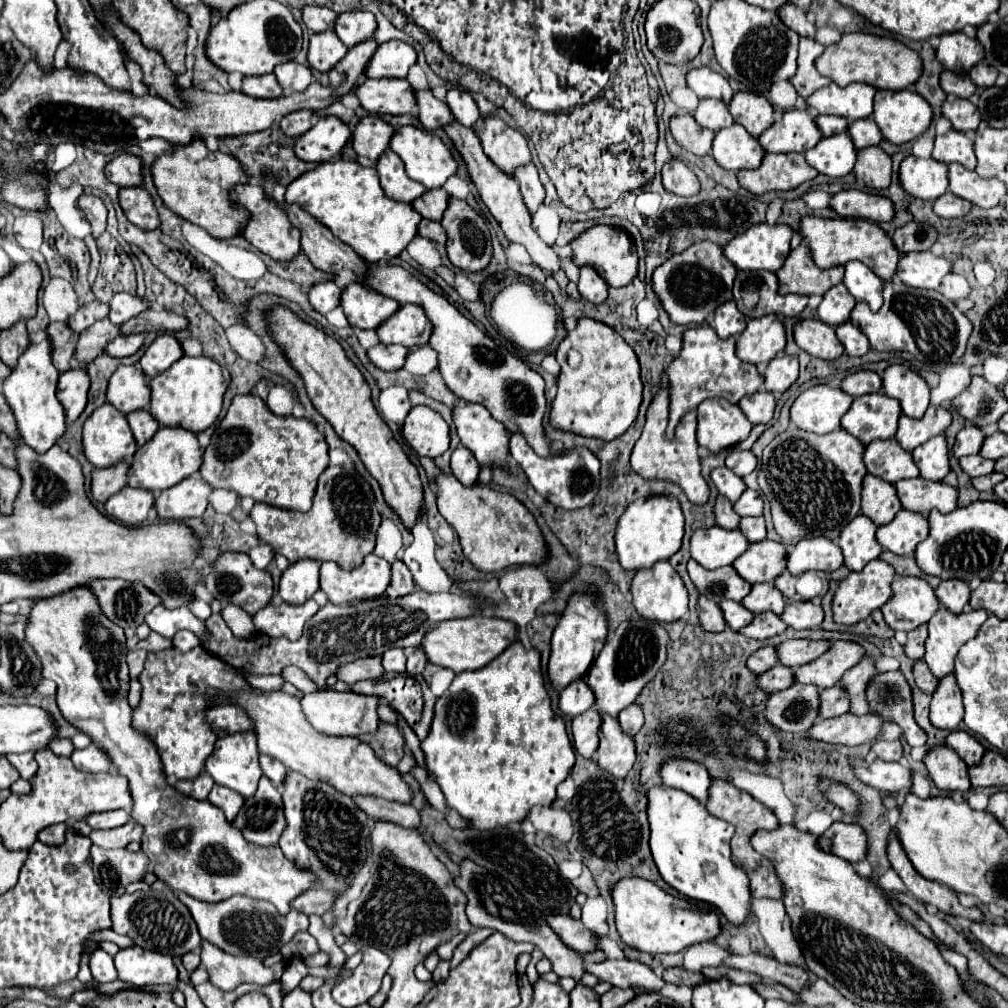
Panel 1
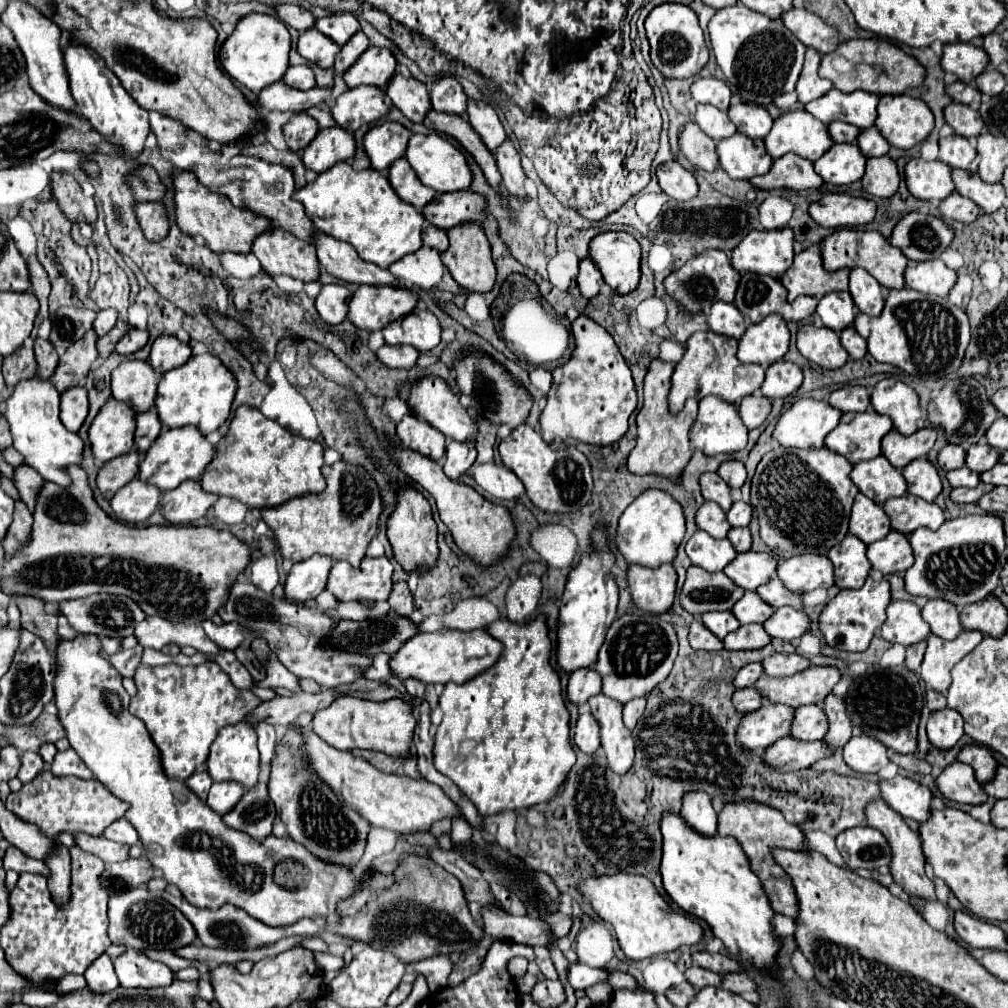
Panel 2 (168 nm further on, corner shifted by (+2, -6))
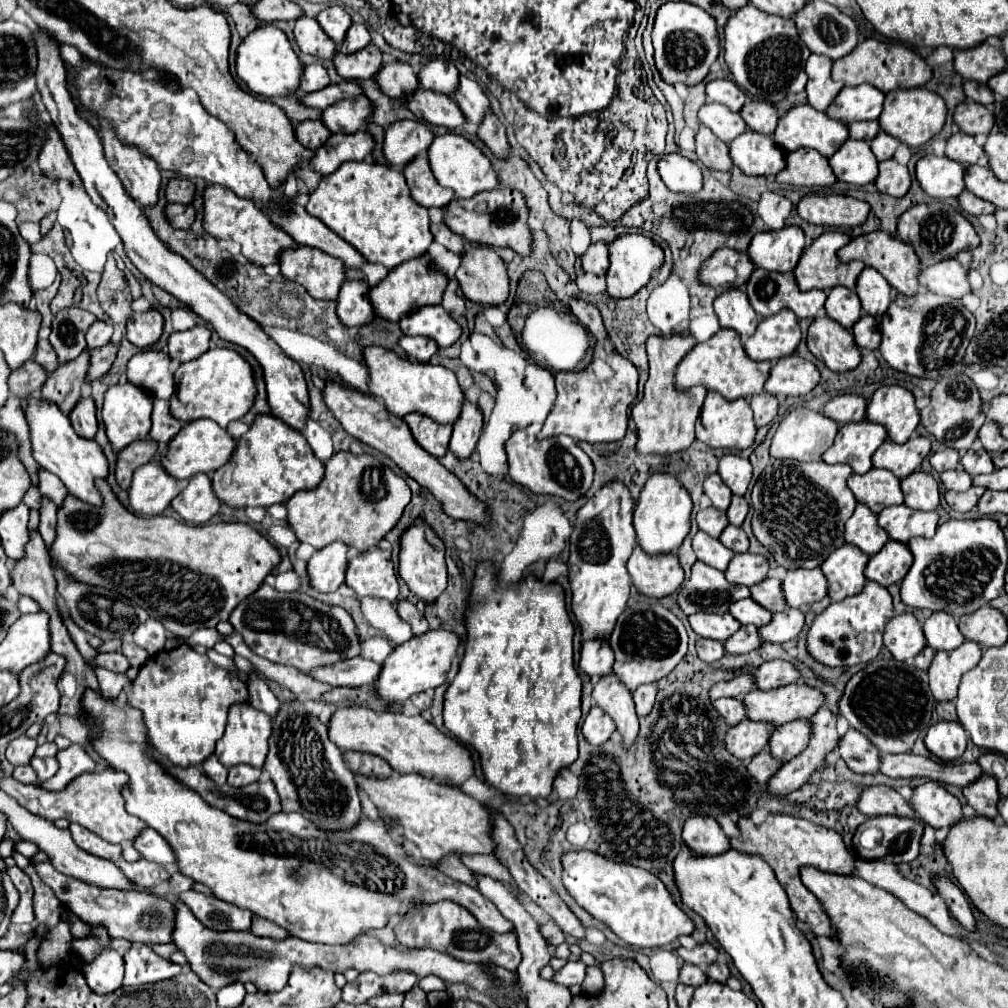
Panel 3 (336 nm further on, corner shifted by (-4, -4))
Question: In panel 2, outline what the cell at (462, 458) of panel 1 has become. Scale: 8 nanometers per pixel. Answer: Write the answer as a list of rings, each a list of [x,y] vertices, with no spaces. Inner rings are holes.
[[[449,440],[447,450],[445,450],[445,464],[443,464],[445,474],[451,480],[459,480],[459,476],[465,474],[473,466],[475,456],[477,456],[475,440],[467,440],[467,442]]]

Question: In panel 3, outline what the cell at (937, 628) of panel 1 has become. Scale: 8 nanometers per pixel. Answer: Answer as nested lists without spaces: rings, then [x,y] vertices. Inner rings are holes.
[[[963,642],[953,652],[937,652],[929,666],[929,686],[935,700],[953,700],[961,676],[981,660],[981,646]]]

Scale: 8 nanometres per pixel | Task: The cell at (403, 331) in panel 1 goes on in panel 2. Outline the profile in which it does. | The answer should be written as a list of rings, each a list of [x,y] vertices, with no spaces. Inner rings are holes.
[[[413,310],[391,322],[383,330],[383,336],[387,344],[411,344],[419,352],[427,352],[441,342],[441,326],[429,310]]]

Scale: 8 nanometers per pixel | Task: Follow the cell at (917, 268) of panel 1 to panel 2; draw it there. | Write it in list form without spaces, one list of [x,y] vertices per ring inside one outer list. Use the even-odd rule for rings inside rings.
[[[939,258],[929,262],[911,264],[905,270],[907,288],[913,288],[931,296],[947,296],[957,282],[957,272],[947,268]]]

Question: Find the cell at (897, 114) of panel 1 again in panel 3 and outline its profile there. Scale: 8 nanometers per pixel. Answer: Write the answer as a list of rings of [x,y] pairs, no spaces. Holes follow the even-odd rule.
[[[927,88],[893,90],[893,92],[885,94],[885,104],[883,104],[883,112],[879,116],[879,124],[881,124],[881,130],[887,132],[889,136],[897,138],[899,142],[905,142],[907,146],[917,148],[941,132],[941,128],[945,124],[945,116],[947,116],[945,102],[941,100],[941,96],[929,92]]]

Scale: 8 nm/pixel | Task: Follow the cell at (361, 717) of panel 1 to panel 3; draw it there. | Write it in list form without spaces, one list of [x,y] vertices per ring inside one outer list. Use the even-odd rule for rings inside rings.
[[[365,706],[335,708],[329,724],[329,740],[345,754],[349,750],[377,754],[389,762],[399,774],[421,774],[427,778],[439,778],[443,784],[463,784],[473,774],[473,762],[469,750],[451,736],[439,732],[433,724],[421,716],[405,716],[399,712],[375,712]]]

